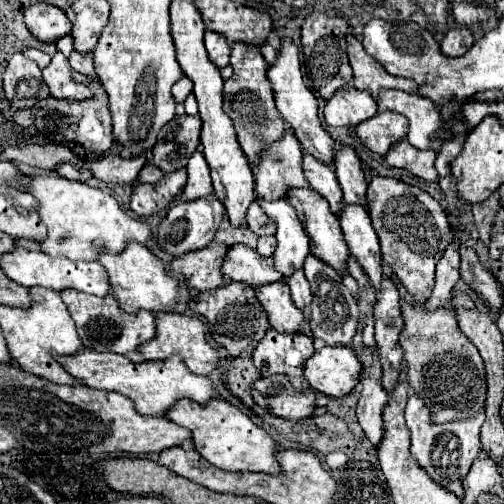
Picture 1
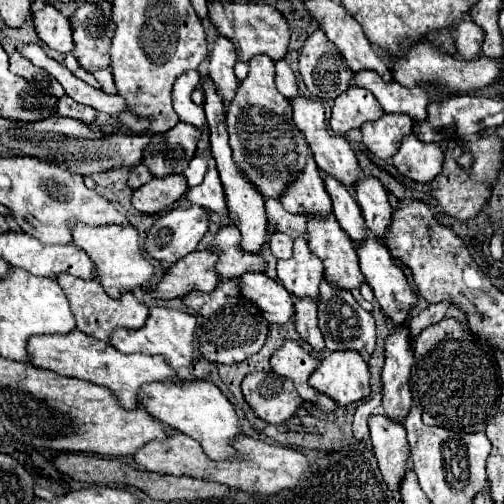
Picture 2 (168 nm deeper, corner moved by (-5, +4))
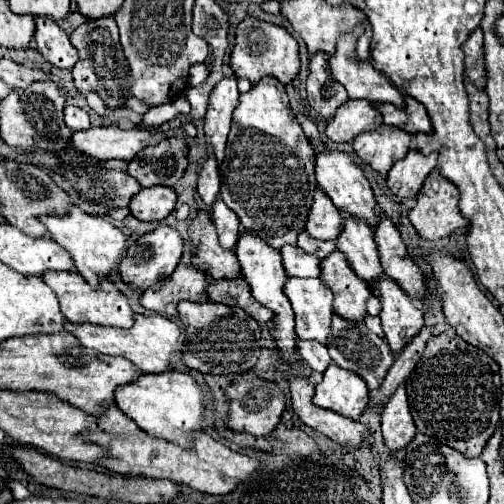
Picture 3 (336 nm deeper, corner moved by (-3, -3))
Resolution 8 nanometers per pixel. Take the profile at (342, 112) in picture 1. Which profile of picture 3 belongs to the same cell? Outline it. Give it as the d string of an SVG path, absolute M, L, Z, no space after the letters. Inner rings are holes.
M349 99L337 109L325 133L335 143L345 143L345 141L351 143L359 133L371 131L379 125L381 125L381 113L371 103Z

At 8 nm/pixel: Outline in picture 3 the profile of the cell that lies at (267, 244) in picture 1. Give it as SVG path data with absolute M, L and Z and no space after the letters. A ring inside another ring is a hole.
M283 245L281 255L287 275L319 277L319 259L315 255L307 255L305 251L299 251L299 247L293 245Z

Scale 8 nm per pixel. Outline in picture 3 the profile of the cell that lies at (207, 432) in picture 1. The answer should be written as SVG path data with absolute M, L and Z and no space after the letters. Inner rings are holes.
M167 371L163 375L141 375L141 379L137 379L135 383L119 387L119 391L115 391L115 401L117 407L143 431L155 437L163 437L171 443L179 443L185 449L193 447L195 433L203 433L207 405L203 389L189 373Z

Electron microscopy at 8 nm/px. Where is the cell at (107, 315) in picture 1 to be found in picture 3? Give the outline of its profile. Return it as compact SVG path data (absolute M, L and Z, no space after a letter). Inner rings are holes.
M47 271L47 275L43 275L43 281L55 291L55 295L59 299L59 305L61 305L61 313L73 325L91 323L91 325L101 325L101 327L129 329L135 323L133 309L129 307L127 297L109 279L103 279L101 289L97 289L97 291L93 291L87 285L87 281L79 273L75 273L75 271L73 273L67 273L67 271Z

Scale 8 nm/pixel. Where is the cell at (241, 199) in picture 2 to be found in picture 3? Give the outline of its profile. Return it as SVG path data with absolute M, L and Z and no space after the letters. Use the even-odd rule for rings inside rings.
M243 231L241 237L239 237L239 241L237 241L235 253L237 253L237 259L239 259L239 263L241 263L241 273L243 273L245 281L249 283L253 297L255 297L263 307L275 311L273 339L275 339L277 347L281 349L285 361L295 361L295 359L299 359L299 355L297 355L297 351L295 351L295 339L297 339L297 335L295 335L295 331L293 331L293 311L291 311L289 299L283 295L283 283L285 283L285 279L287 279L287 273L283 271L283 263L281 263L279 251L273 249L273 247L269 247L269 243L267 243L263 237L259 237L257 233L253 233L253 231Z

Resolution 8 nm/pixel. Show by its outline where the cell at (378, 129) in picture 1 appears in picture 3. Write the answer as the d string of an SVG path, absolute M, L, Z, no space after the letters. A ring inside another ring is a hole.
M381 125L375 131L359 135L353 141L353 149L375 171L387 175L391 165L407 155L407 151L411 149L411 141L413 135L409 135L407 131L393 125Z

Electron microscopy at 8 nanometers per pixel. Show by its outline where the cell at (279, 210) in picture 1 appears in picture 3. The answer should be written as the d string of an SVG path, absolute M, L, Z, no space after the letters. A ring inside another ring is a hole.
M287 277L283 293L295 311L295 333L299 339L315 339L327 345L333 317L333 293L321 279Z

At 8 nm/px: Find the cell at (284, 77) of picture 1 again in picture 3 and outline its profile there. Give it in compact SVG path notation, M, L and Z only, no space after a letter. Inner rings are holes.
M311 141L311 145L315 149L315 173L317 173L319 187L331 197L331 201L335 203L337 209L343 209L349 215L353 215L357 219L363 219L365 223L375 227L375 223L379 219L379 207L377 207L377 201L373 197L371 187L369 187L369 181L363 175L363 171L359 169L359 165L353 163L349 153L327 149L327 147L325 147L325 151L321 151L319 147L315 147L313 141Z

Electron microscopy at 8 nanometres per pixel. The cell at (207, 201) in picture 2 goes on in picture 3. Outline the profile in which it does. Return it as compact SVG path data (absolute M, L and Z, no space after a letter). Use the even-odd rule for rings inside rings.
M217 197L211 205L211 221L219 231L219 243L227 249L235 249L235 239L239 239L241 223L237 215L223 203L221 197Z

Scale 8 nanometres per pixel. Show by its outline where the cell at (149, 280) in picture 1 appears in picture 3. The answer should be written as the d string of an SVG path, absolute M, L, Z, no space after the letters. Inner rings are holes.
M73 207L67 217L55 217L55 215L43 215L41 221L47 225L53 241L57 241L61 247L65 247L69 251L69 255L75 261L77 273L83 275L83 279L93 287L99 289L99 281L109 277L109 273L113 269L119 267L123 255L125 255L125 235L123 231L113 225L111 221L103 219L103 217L95 217L89 215L85 211L81 211L79 207Z

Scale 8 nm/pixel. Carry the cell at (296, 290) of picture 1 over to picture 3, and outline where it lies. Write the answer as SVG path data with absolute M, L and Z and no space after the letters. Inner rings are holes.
M297 339L297 353L313 371L319 371L319 373L323 373L331 363L327 347L313 339Z

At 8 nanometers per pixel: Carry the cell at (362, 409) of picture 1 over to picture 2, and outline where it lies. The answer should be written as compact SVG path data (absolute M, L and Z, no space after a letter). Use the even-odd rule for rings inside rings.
M375 414L369 420L371 444L379 464L379 470L391 488L391 492L399 494L401 480L405 478L405 468L409 468L409 444L405 438L403 424L391 422L383 414Z

